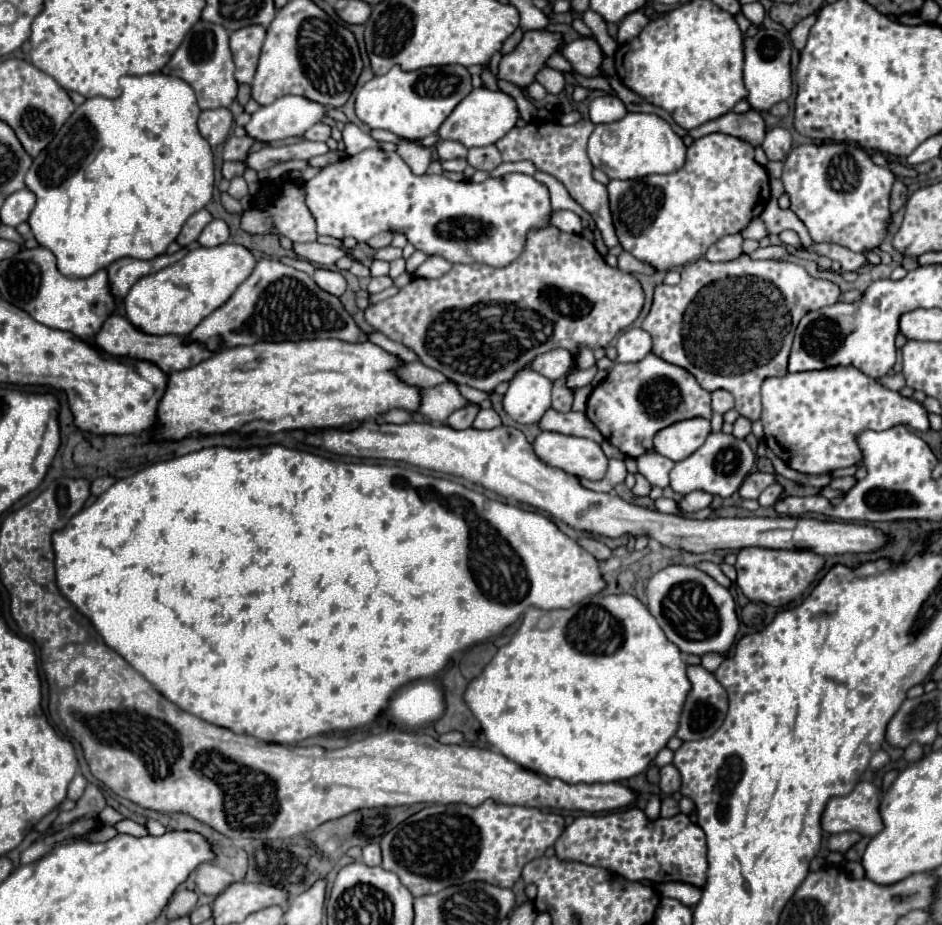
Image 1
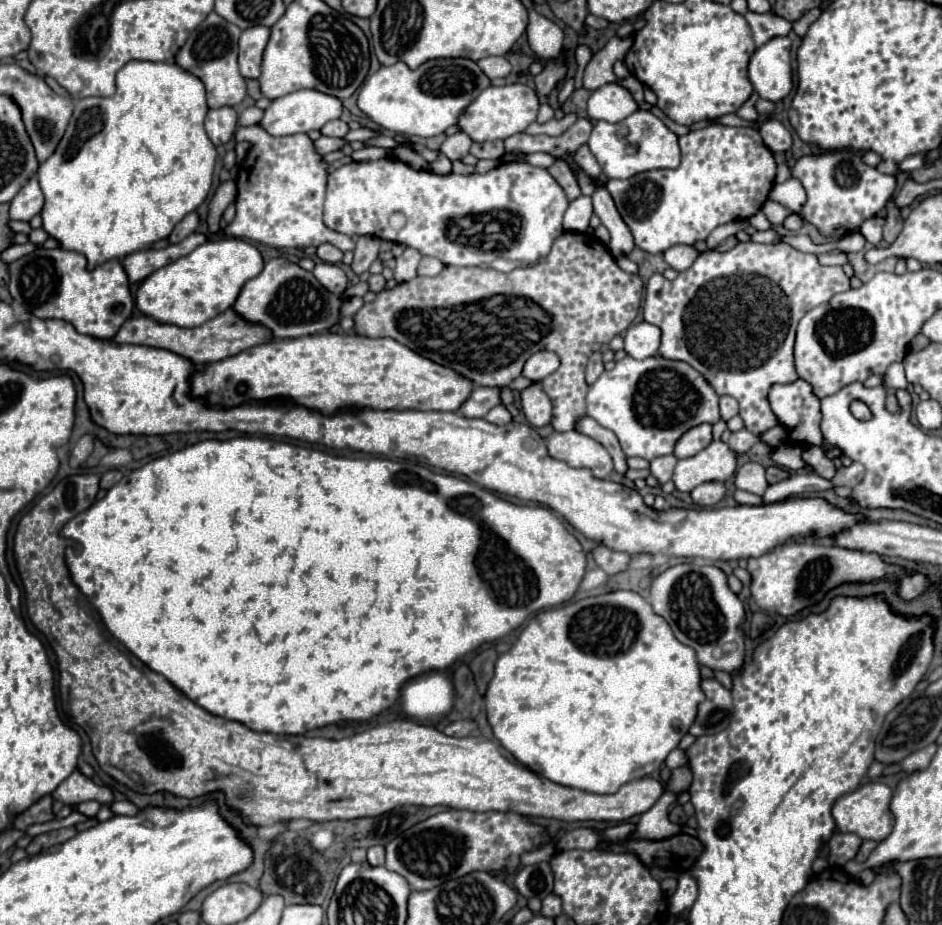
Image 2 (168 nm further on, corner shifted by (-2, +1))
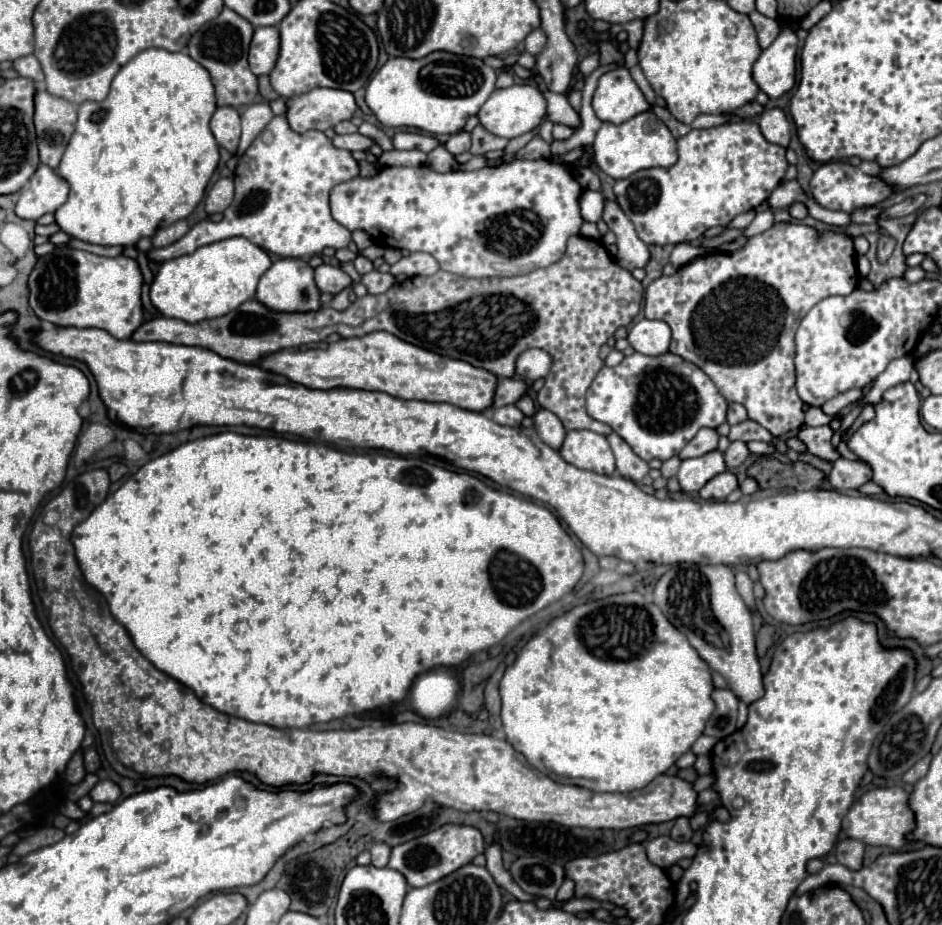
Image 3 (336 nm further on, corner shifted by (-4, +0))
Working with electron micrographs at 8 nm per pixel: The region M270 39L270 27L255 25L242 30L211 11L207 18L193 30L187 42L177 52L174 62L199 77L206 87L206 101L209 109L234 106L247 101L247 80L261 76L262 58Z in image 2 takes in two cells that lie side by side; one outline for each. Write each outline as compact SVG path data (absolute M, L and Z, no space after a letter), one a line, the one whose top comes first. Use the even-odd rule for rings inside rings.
M211 11L207 18L193 30L187 42L177 52L174 62L182 69L187 69L194 76L199 77L206 87L206 101L209 109L234 106L247 101L247 80L241 76L238 64L239 38L242 29L234 23L229 23L216 13Z
M255 25L242 30L238 42L238 64L241 76L246 80L258 79L261 76L263 52L269 39L270 27Z

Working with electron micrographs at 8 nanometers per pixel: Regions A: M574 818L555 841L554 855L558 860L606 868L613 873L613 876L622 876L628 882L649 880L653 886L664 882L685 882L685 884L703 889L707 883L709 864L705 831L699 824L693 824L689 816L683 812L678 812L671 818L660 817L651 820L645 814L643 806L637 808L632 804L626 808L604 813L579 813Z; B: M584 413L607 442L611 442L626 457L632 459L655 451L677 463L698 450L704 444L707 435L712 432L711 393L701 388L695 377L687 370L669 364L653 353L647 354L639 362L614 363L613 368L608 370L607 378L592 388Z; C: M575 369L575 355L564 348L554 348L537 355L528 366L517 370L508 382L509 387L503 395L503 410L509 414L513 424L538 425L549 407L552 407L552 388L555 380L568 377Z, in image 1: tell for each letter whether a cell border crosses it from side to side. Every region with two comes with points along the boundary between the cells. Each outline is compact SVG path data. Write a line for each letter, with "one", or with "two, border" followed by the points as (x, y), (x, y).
A: one
B: two, border (709, 419), (696, 416), (670, 423), (652, 437), (654, 450)
C: two, border (529, 367), (541, 373), (553, 382)

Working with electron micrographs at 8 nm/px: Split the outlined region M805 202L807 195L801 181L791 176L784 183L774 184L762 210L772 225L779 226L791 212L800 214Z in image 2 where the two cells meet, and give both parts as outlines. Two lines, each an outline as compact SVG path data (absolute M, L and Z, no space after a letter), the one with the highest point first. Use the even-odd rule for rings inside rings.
M790 177L784 183L776 183L769 192L768 200L780 203L789 211L800 214L807 202L806 191L796 177Z
M767 200L762 207L763 213L767 217L768 221L771 222L772 225L781 225L783 221L785 221L786 217L790 215L792 211L780 205L780 203L775 203L775 201Z

